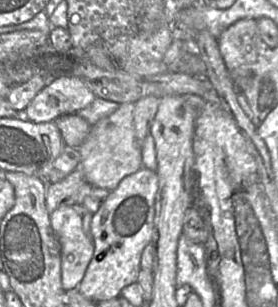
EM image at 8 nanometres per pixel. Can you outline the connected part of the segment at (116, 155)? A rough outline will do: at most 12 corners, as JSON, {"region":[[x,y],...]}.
{"region":[[134,103],[98,120],[78,149],[92,187],[113,191],[142,165]]}

